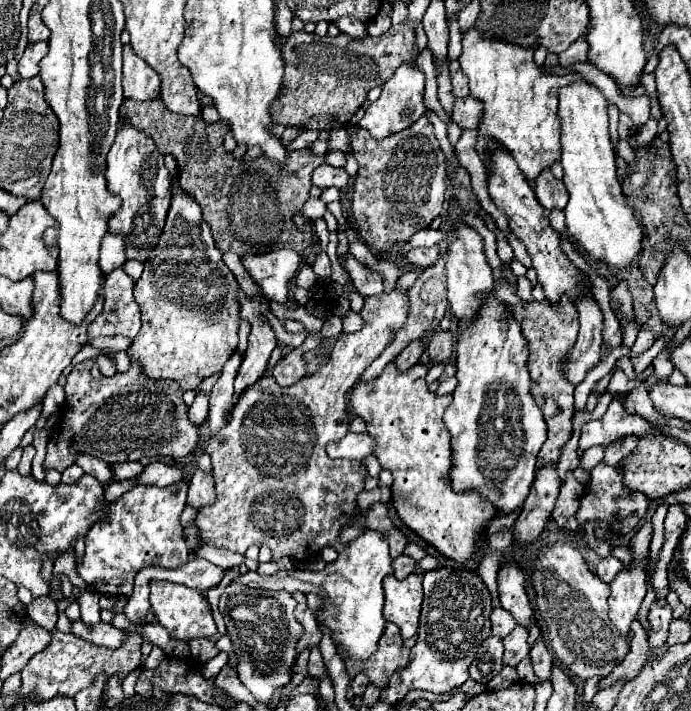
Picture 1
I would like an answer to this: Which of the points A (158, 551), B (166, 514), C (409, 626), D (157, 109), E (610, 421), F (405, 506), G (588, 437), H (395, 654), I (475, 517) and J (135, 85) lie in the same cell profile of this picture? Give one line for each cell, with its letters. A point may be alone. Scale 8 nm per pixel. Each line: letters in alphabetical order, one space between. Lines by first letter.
A B
C
D
E G
F I
H
J

